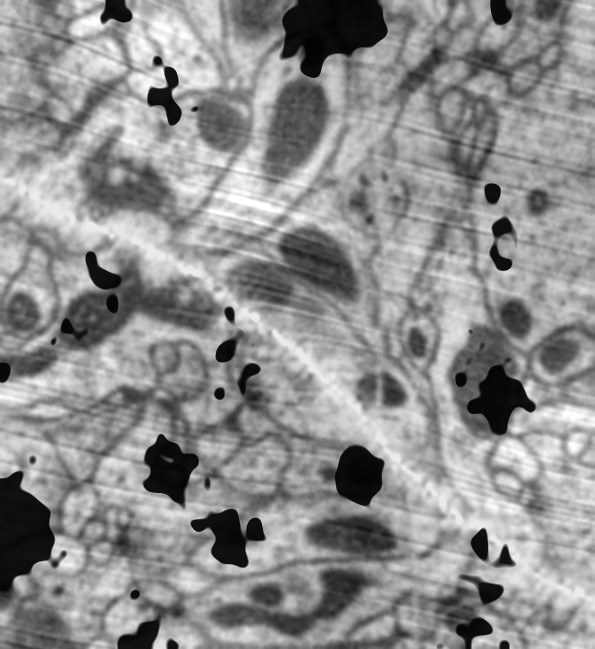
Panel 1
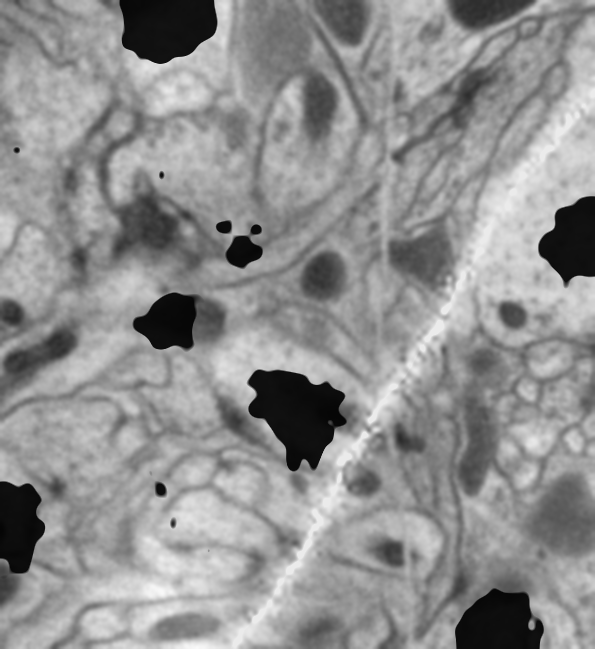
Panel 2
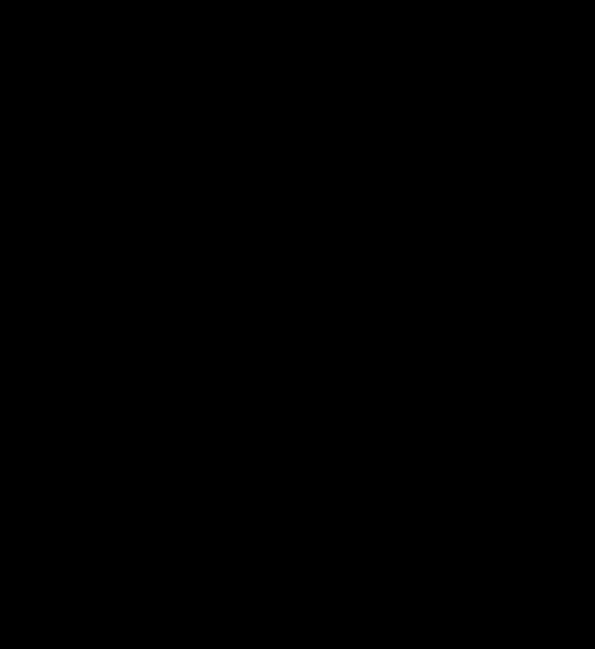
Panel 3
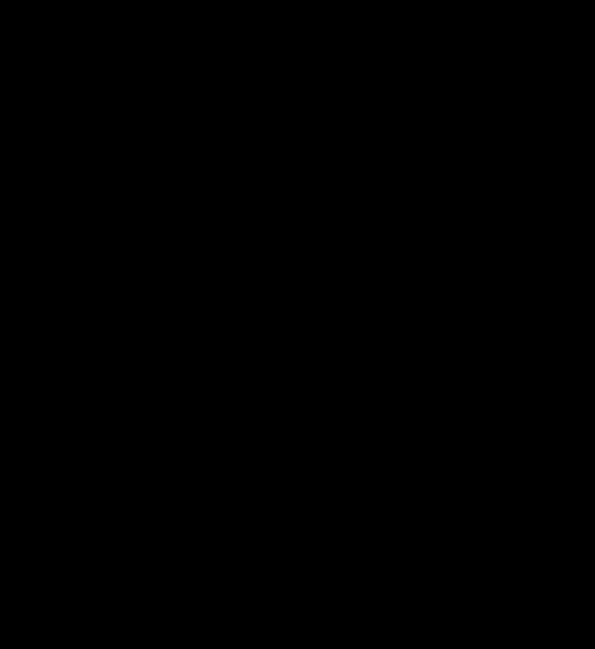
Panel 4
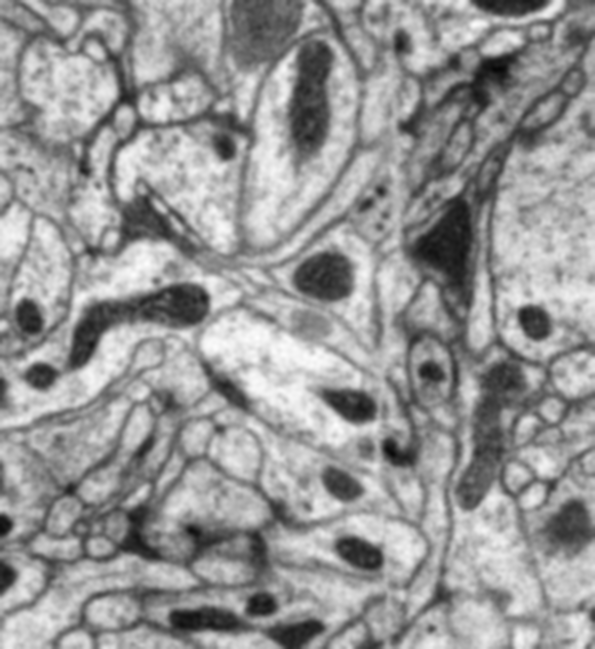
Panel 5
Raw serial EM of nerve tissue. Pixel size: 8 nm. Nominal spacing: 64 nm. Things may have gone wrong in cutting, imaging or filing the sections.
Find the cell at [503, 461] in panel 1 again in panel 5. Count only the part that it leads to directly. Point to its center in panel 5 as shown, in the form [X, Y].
[591, 423]

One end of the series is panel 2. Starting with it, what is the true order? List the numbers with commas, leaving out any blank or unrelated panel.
2, 5, 1

